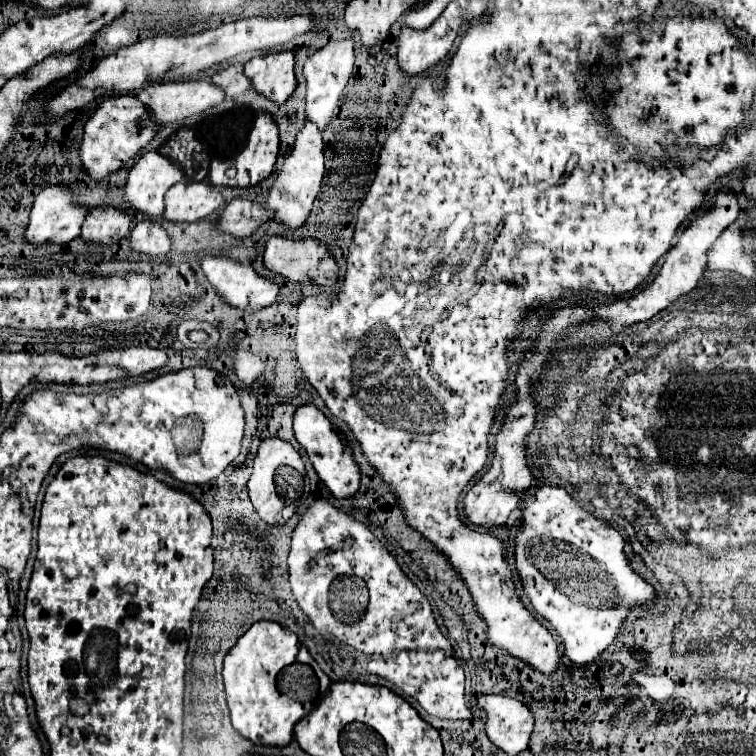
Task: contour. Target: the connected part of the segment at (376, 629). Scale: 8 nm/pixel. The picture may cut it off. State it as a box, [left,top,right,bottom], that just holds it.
[289,498,471,718]

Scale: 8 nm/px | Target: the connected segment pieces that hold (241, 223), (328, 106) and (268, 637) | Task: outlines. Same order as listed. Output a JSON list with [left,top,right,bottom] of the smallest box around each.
[[217,198,273,238],[303,38,355,130],[223,620,331,746]]

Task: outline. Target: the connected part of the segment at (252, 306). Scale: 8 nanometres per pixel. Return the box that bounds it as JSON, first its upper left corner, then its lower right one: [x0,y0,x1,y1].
[201,256,279,312]

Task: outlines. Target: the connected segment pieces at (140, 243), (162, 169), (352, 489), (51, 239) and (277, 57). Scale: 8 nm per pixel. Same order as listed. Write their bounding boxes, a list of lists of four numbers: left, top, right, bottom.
[[131,220,171,256],[125,150,185,218],[293,404,361,498],[25,184,87,244],[245,52,297,104]]

